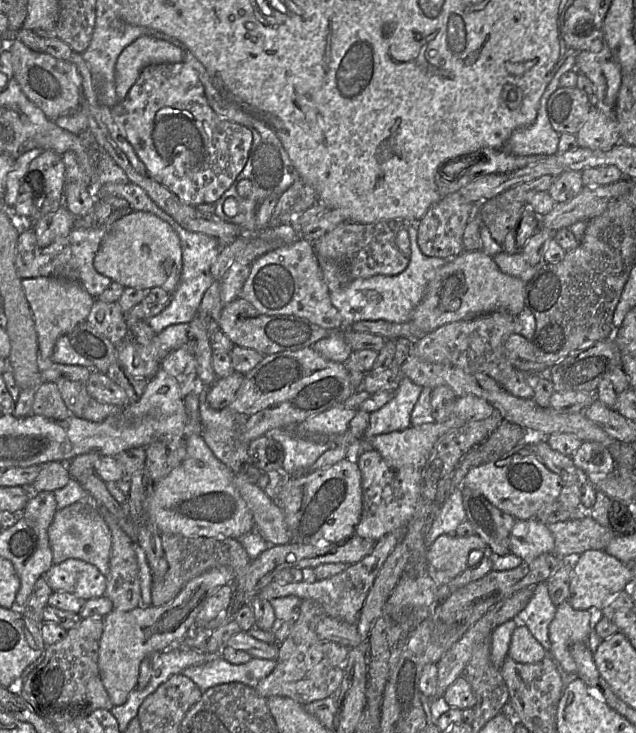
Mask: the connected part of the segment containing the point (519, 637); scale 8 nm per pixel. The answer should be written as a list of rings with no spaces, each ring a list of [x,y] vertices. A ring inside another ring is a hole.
[[[519,623],[512,633],[507,656],[518,663],[532,664],[541,661],[548,654],[527,626]]]

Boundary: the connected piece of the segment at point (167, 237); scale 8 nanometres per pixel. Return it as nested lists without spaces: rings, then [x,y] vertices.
[[[131,210],[110,227],[95,255],[94,267],[98,273],[121,284],[124,288],[150,290],[160,287],[168,294],[172,294],[177,289],[182,273],[182,256],[178,235],[167,222],[159,217],[151,213]]]

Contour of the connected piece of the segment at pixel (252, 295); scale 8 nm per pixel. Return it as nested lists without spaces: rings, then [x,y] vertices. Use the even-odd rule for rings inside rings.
[[[298,239],[255,259],[250,265],[250,273],[239,298],[248,301],[259,313],[264,315],[293,315],[305,318],[328,330],[343,330],[342,317],[331,304],[329,292],[312,243]]]

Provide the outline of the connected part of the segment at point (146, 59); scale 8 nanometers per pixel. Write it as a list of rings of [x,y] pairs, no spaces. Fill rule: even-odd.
[[[143,35],[128,45],[115,65],[115,87],[118,101],[125,99],[141,71],[154,64],[182,62],[185,50],[169,40]]]

